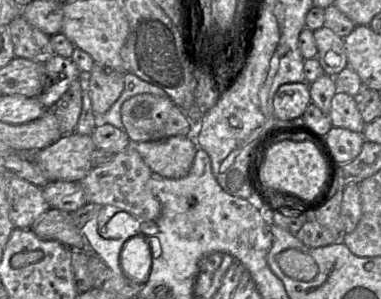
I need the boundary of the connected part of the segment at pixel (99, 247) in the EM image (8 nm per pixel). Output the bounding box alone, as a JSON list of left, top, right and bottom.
[82,216,129,273]

